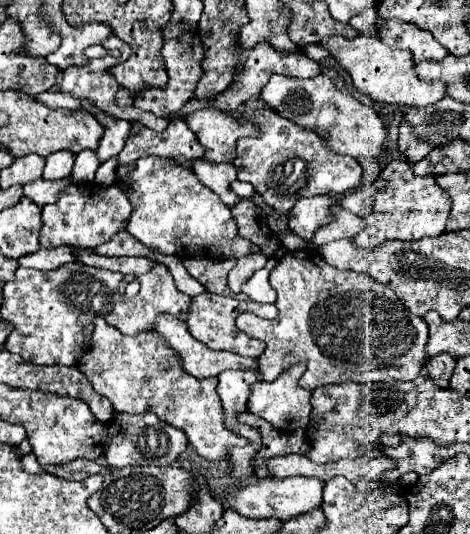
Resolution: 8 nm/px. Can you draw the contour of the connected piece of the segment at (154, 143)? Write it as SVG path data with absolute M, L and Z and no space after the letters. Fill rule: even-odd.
M175 116L175 120L171 120L163 132L139 128L139 132L131 134L117 160L121 166L127 166L145 156L161 156L177 164L189 164L191 160L201 158L203 150L181 116Z

